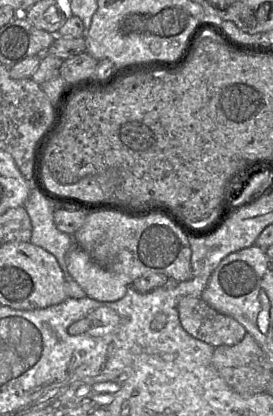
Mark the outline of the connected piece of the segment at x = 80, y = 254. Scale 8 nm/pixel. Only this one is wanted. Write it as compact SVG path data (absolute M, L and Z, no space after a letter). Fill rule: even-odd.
M74 245L66 254L67 269L85 291L86 296L101 302L121 299L131 281L94 262L79 246Z

